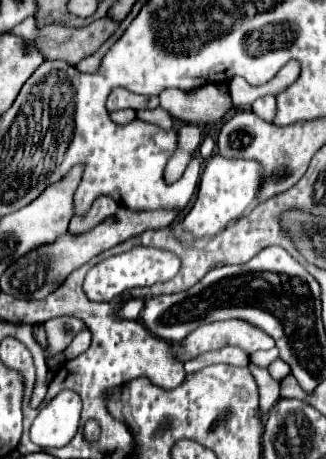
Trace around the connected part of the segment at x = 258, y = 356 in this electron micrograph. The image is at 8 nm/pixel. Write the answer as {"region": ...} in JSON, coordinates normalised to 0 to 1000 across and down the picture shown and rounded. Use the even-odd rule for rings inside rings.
{"region":[[[828,760],[828,765],[791,765],[791,769],[773,769],[767,773],[767,795],[785,795],[785,800],[822,800],[840,782],[853,782],[853,760]]]}

